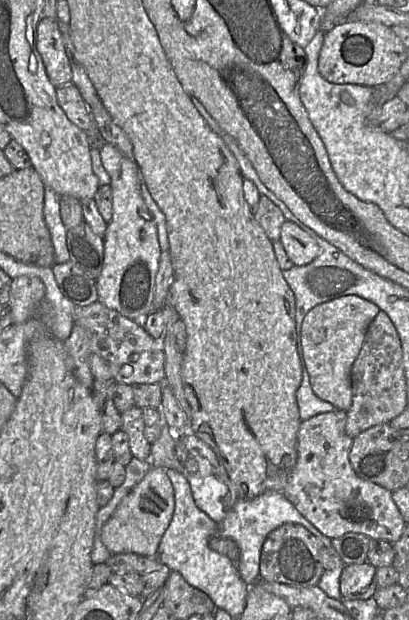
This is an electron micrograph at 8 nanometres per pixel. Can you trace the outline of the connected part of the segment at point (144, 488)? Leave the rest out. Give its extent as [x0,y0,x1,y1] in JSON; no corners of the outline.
[101,466,174,557]

